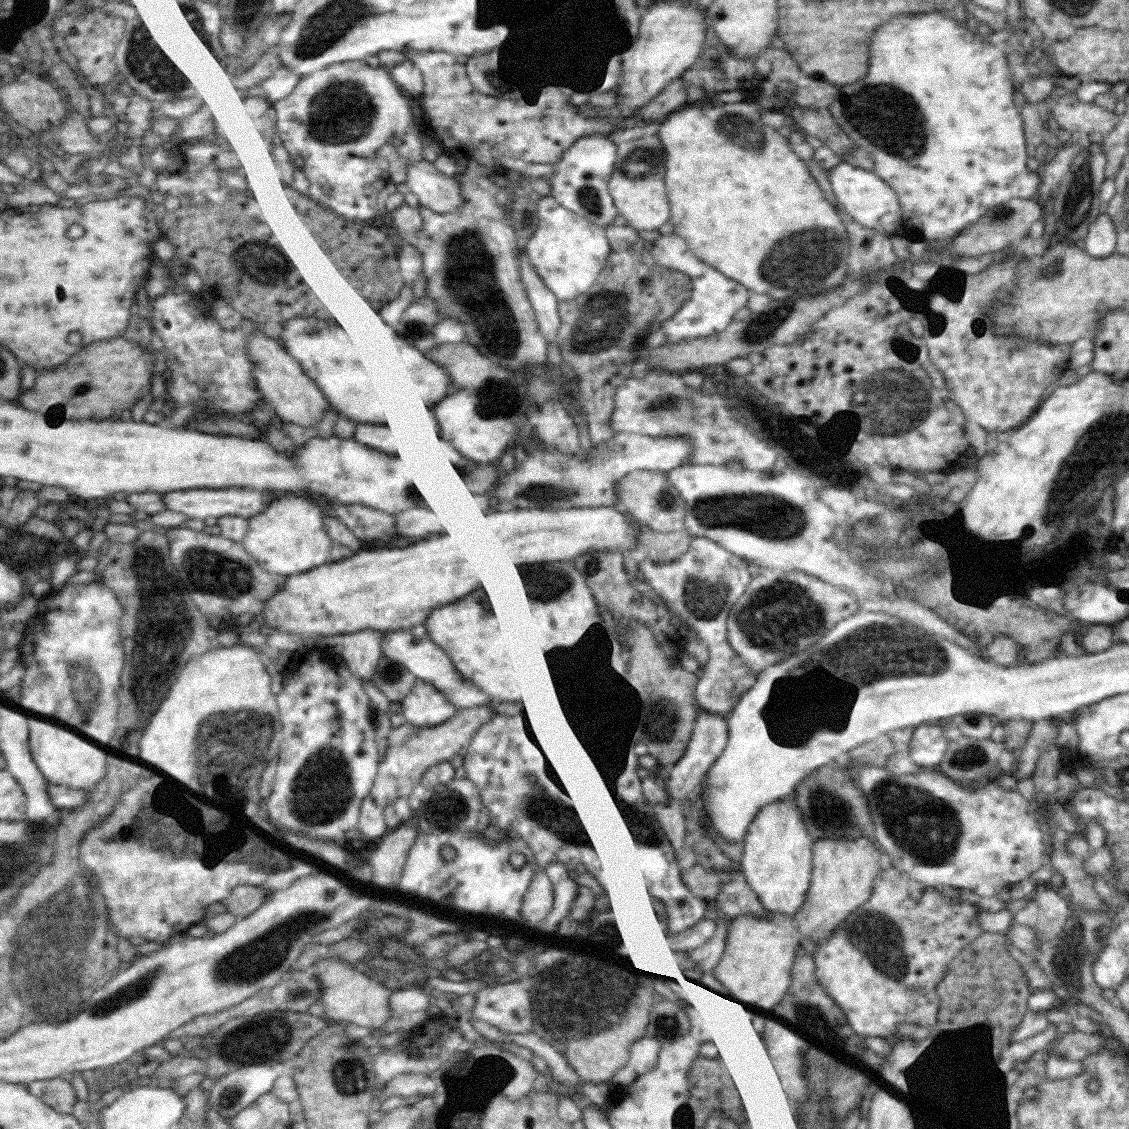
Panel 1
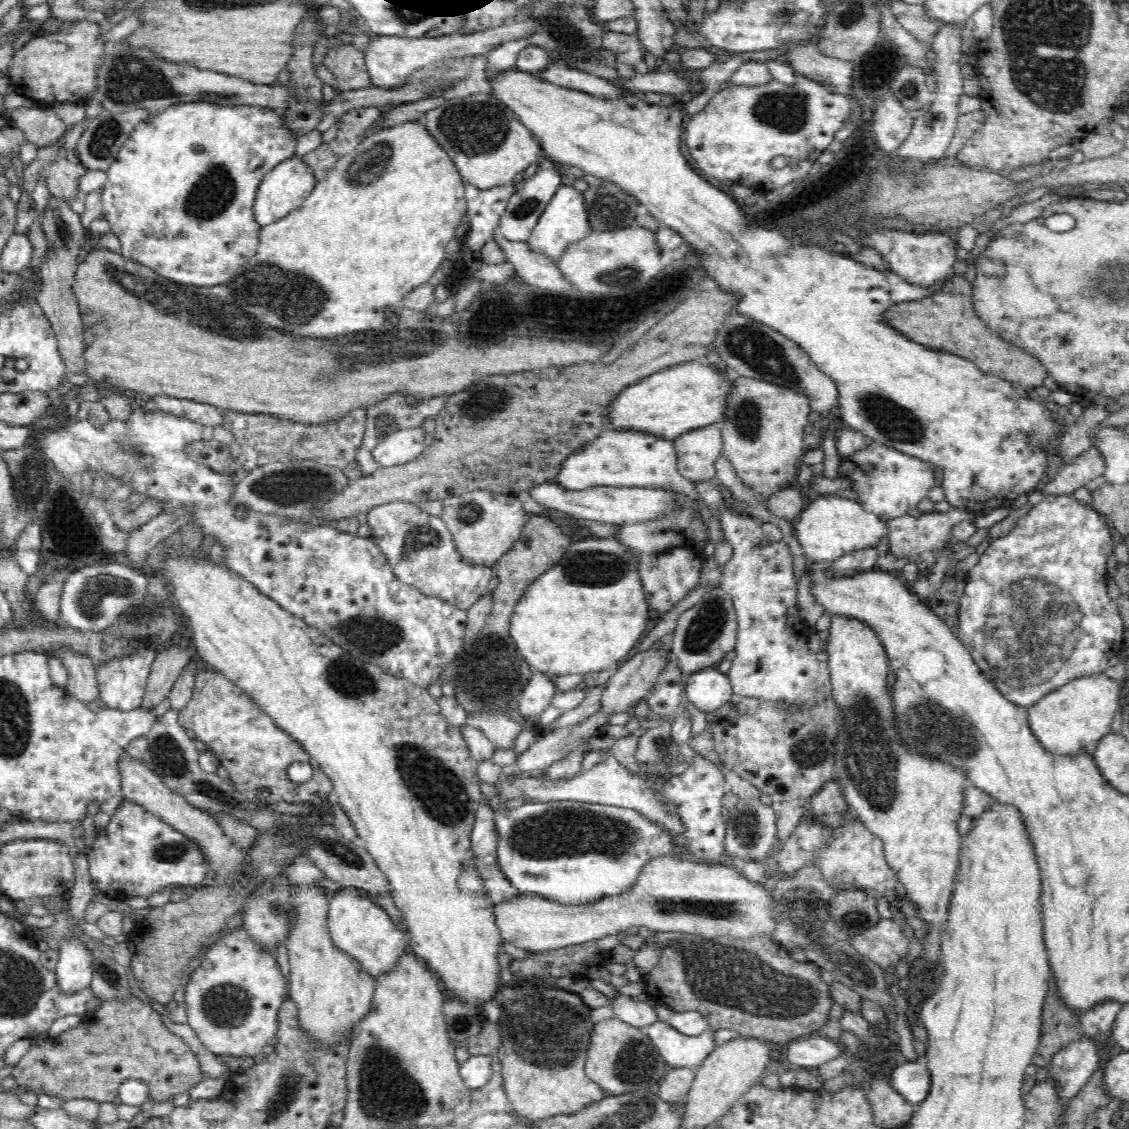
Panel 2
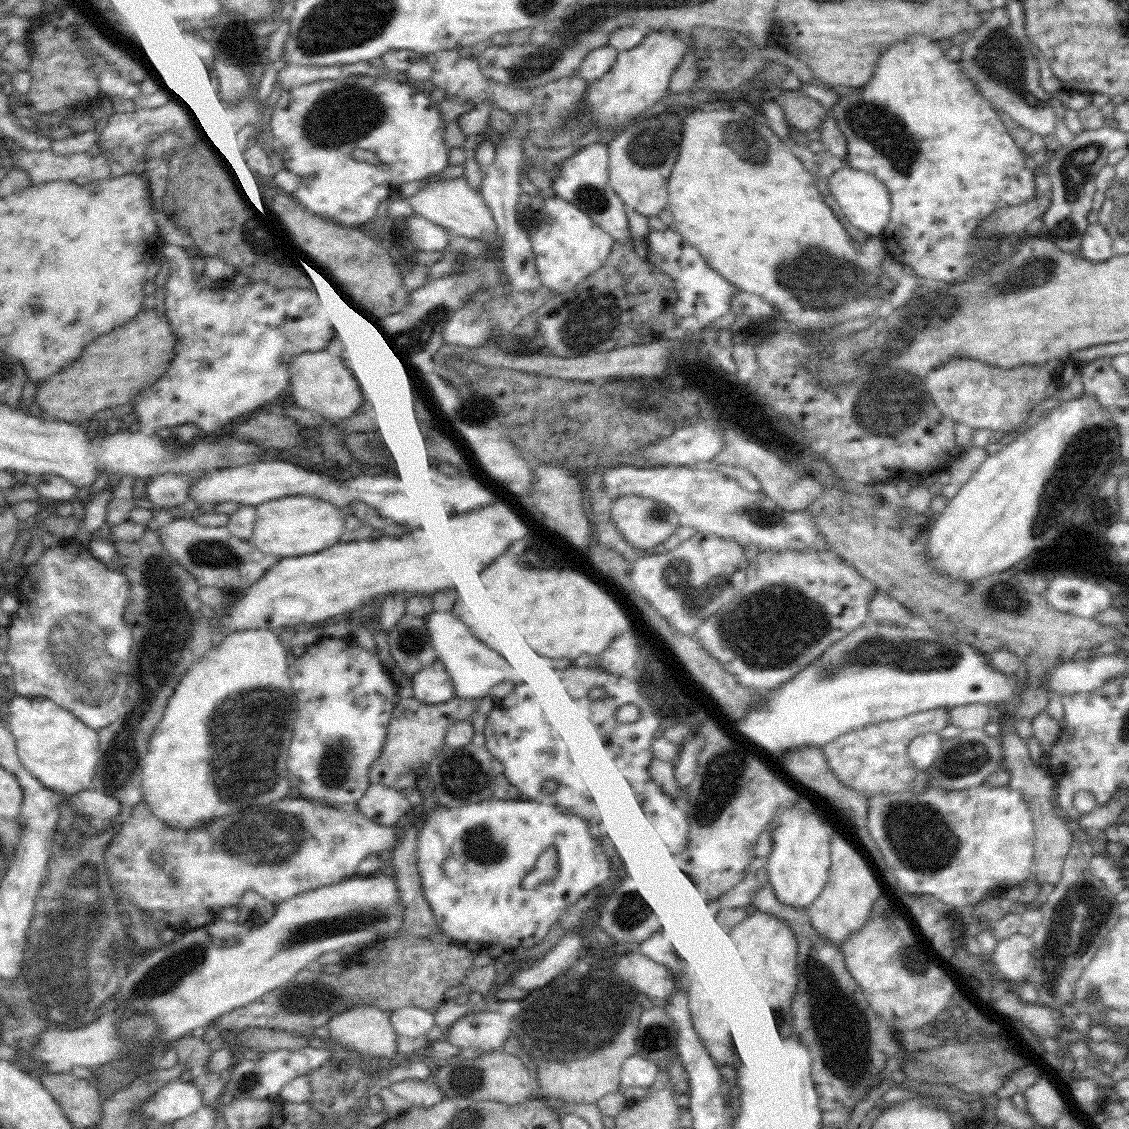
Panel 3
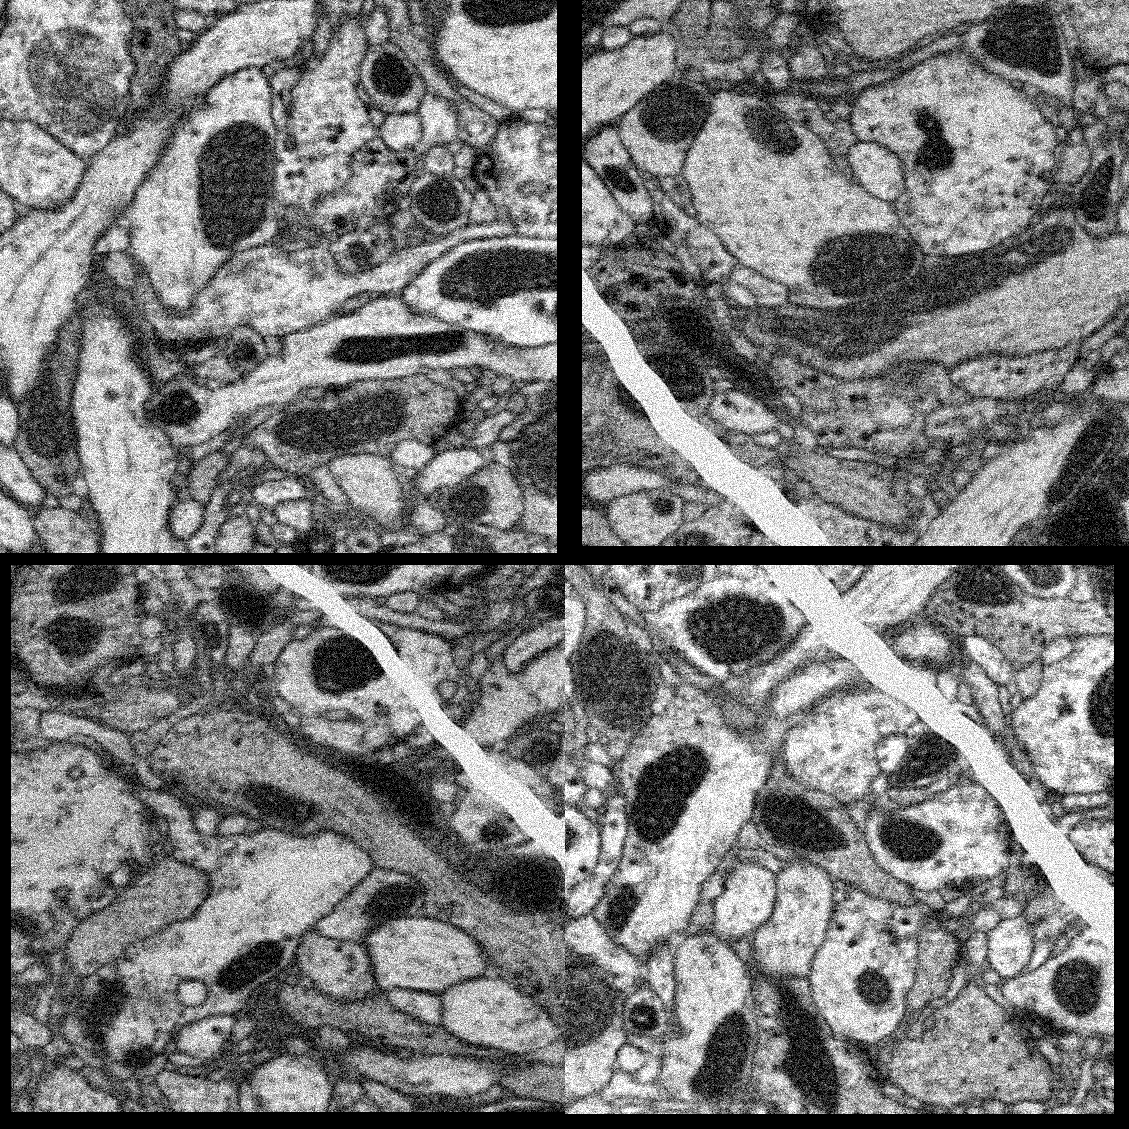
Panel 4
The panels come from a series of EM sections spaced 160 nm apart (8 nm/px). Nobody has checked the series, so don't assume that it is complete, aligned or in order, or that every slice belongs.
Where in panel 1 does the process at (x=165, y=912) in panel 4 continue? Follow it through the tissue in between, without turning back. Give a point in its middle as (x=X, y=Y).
(x=108, y=379)

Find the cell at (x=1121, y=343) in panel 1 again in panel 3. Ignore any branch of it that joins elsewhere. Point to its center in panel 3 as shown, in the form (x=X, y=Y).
(x=1101, y=379)

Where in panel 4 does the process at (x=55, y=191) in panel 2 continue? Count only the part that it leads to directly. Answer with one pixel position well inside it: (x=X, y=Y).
(x=1076, y=160)

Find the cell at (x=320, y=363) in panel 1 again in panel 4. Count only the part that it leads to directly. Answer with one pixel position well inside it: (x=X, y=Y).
(x=411, y=952)

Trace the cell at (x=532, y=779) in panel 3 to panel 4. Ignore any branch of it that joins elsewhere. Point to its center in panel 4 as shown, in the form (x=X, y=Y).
(x=513, y=160)

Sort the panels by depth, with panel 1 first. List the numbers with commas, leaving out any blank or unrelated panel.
1, 3, 4, 2

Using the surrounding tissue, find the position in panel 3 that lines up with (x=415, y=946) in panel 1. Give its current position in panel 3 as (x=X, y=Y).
(x=410, y=965)

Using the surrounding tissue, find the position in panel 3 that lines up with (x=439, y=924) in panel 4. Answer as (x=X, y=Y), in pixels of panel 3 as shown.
(x=436, y=374)

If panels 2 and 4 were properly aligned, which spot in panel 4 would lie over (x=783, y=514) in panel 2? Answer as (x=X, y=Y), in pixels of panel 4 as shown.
(x=337, y=1078)

